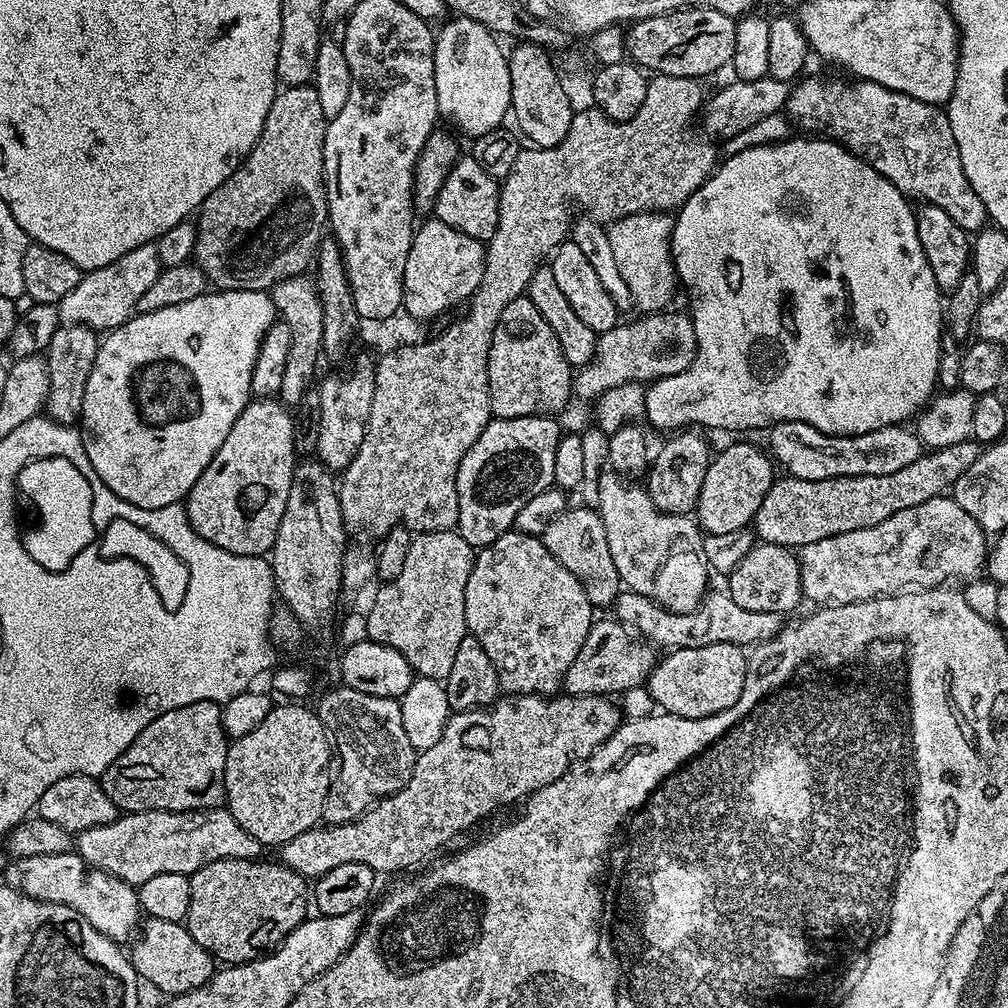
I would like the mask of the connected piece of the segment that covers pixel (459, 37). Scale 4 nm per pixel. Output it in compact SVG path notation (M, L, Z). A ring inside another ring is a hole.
M465 16L453 17L435 35L435 94L438 96L438 108L443 119L451 120L462 131L475 138L501 127L504 118L509 115L512 105L512 87L507 55L501 50L495 33L482 26L476 19Z

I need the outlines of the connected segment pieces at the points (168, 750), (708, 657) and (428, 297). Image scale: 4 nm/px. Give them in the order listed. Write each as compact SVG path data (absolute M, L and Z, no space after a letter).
M213 700L170 710L126 749L100 777L102 790L112 796L121 813L199 812L225 803L224 771L230 737L224 732L221 705Z
M711 644L701 648L674 648L661 655L646 681L646 689L657 704L669 716L682 718L706 718L718 714L734 702L744 689L749 676L748 656L739 644Z
M429 218L412 233L410 254L406 254L403 311L416 320L432 320L455 304L463 305L478 290L484 273L485 241L470 238L438 219Z

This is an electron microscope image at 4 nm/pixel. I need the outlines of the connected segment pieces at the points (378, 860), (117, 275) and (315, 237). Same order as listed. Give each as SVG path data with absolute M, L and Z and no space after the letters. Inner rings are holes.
M508 694L503 698L497 699L491 707L474 708L468 711L453 711L448 721L445 722L445 728L442 730L442 736L434 746L421 751L416 758L416 765L410 774L410 782L402 790L398 790L393 796L385 796L383 800L372 805L367 812L361 814L357 820L352 820L348 824L329 824L327 826L317 826L308 832L304 832L298 838L294 838L290 843L283 845L279 849L279 859L287 868L292 868L299 876L305 878L319 878L327 874L328 871L334 870L336 866L343 866L346 863L365 863L366 866L373 869L376 874L382 872L404 872L407 868L412 868L415 864L423 862L427 856L432 856L439 850L443 844L448 844L455 838L459 832L464 832L467 828L475 826L479 820L484 820L491 814L495 808L504 808L507 804L523 801L532 793L542 790L542 786L550 786L562 774L566 774L568 769L576 763L577 760L584 760L598 746L606 743L610 737L618 730L622 723L622 715L611 704L607 695L598 696L569 696L567 694L557 695L555 698L549 698L544 694Z
M150 243L138 246L138 250L130 250L130 254L122 254L122 258L118 258L118 262L110 262L110 266L84 272L78 286L74 286L74 290L70 290L70 294L60 300L58 307L61 321L66 324L84 324L87 328L97 330L111 330L122 326L132 319L138 306L138 298L146 294L161 271L159 247Z
M311 83L294 84L277 91L274 102L270 106L270 114L266 114L262 134L255 146L250 150L248 157L240 163L238 170L234 170L234 174L230 174L230 178L226 178L226 182L222 182L222 186L218 186L218 190L214 190L206 197L204 203L198 209L200 220L195 221L197 233L194 262L206 274L209 285L229 292L234 290L268 292L278 282L282 282L291 276L303 276L309 271L316 250L320 247L322 237L325 235L323 232L326 232L326 225L328 224L328 196L324 192L324 139L326 138L327 129L328 121L324 119L322 105L318 103L318 90Z

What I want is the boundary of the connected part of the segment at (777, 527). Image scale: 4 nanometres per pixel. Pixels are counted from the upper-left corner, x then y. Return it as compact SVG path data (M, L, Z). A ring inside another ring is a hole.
M975 439L959 440L949 448L938 448L925 451L917 460L910 462L902 470L894 470L894 474L878 474L877 476L839 476L829 480L798 480L795 478L777 479L766 494L762 506L758 506L758 514L754 521L754 532L765 544L777 544L791 550L799 550L808 544L822 542L822 538L830 538L834 534L846 534L850 530L866 530L866 526L878 526L878 522L886 522L898 510L910 510L910 506L919 506L921 502L930 502L930 498L943 496L953 484L978 462L982 445Z

